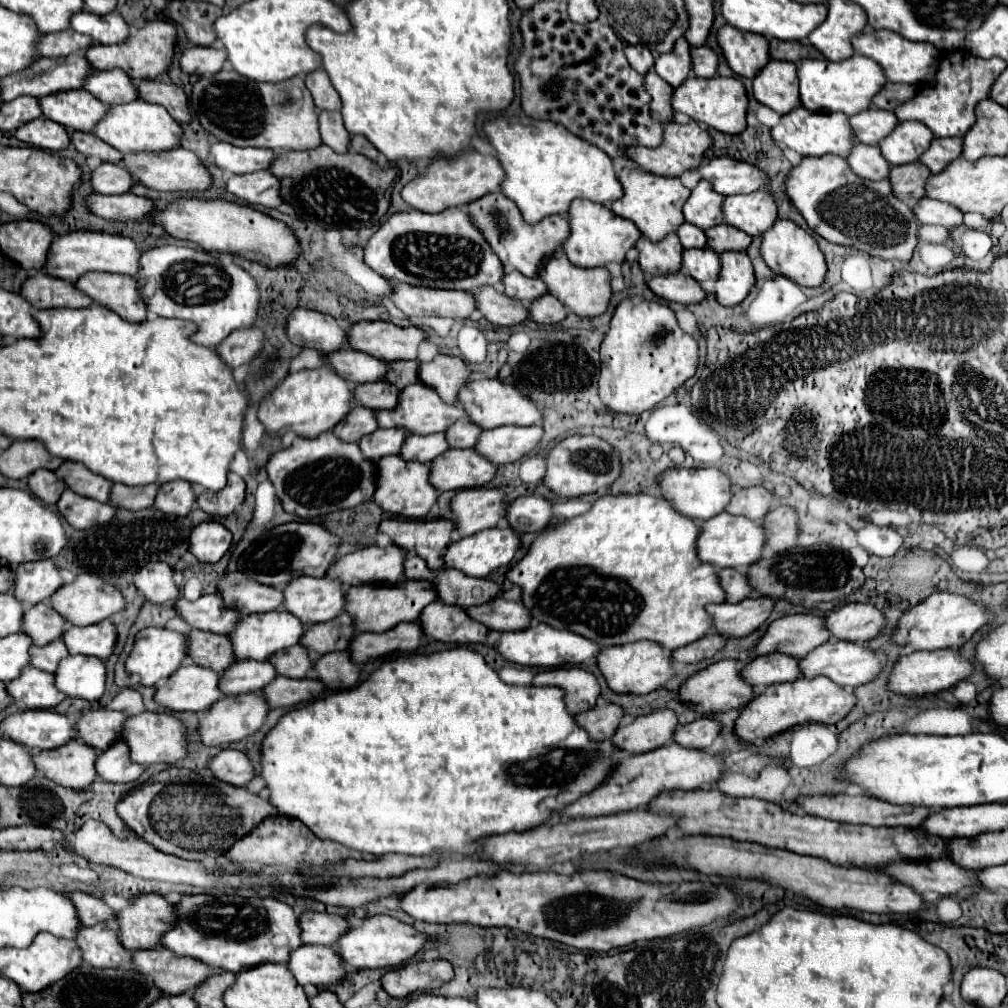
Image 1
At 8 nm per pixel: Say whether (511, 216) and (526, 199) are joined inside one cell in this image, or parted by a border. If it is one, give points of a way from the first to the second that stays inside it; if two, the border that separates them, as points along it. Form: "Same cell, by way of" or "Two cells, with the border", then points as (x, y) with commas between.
Two cells, with the border (500, 190), (517, 204), (523, 219), (529, 225), (535, 226), (549, 215), (557, 214), (568, 217)

